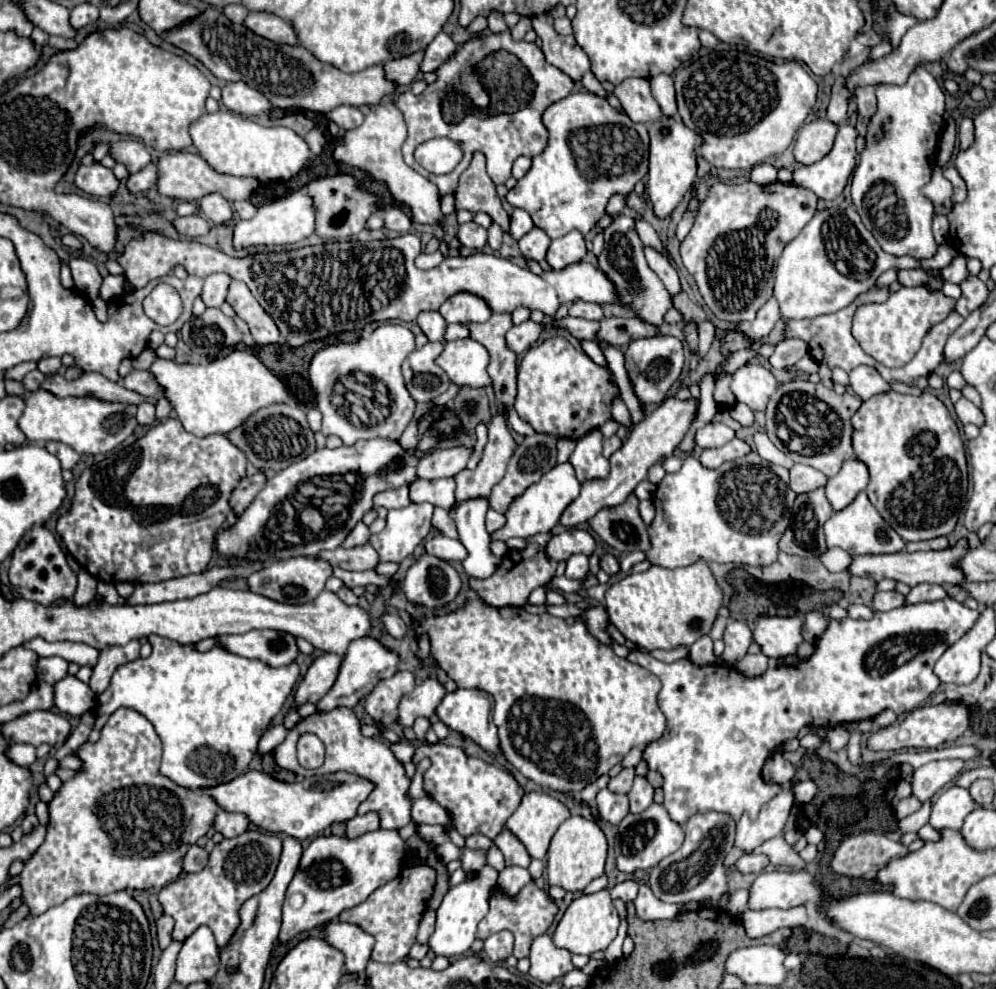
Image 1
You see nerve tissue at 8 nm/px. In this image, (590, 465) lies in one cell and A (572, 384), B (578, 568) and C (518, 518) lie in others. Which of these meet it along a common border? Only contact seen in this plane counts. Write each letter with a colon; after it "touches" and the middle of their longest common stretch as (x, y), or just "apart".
A: touches (586, 432)
B: apart
C: touches (574, 472)

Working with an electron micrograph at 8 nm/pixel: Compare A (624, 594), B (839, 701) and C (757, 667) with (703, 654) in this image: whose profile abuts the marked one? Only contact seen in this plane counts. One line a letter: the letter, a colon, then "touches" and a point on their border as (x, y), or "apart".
A: touches (698, 639)
B: touches (700, 665)
C: apart

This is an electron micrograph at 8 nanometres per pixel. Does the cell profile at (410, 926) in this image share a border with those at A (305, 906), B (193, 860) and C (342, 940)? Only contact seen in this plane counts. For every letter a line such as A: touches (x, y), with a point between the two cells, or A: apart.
A: touches (375, 890)
B: apart
C: touches (364, 932)

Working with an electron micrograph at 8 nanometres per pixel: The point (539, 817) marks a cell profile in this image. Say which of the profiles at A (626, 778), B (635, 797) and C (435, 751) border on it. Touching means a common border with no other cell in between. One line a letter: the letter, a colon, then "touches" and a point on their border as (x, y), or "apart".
A: apart
B: apart
C: touches (514, 809)

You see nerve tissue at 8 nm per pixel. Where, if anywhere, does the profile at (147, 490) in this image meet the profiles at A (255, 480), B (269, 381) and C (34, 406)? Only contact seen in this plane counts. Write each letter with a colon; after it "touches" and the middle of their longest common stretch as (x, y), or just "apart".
A: touches (232, 491)
B: touches (195, 434)
C: touches (112, 451)

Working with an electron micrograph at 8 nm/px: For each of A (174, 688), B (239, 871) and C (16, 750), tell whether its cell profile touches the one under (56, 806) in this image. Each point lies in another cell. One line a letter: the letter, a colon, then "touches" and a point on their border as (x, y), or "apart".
A: touches (160, 742)
B: touches (169, 882)
C: apart

